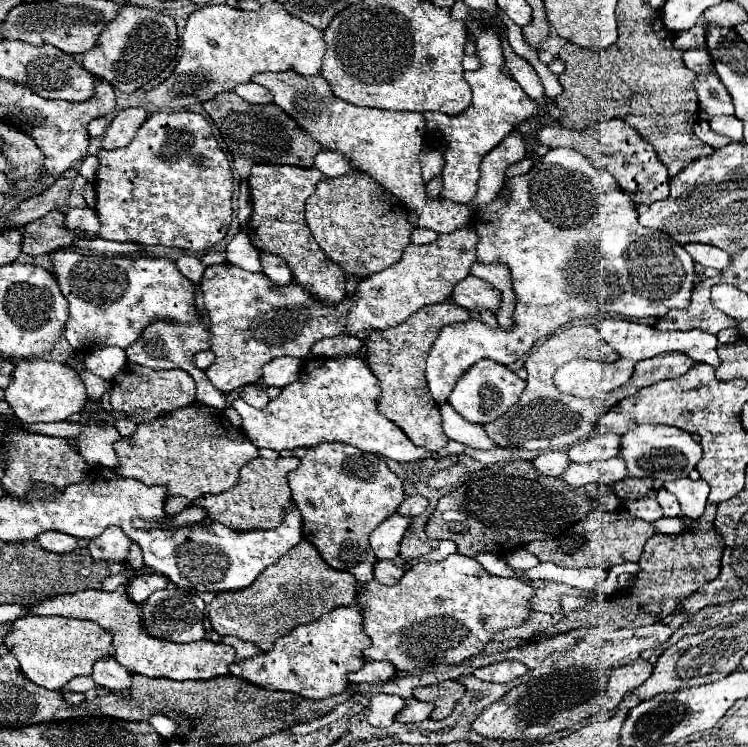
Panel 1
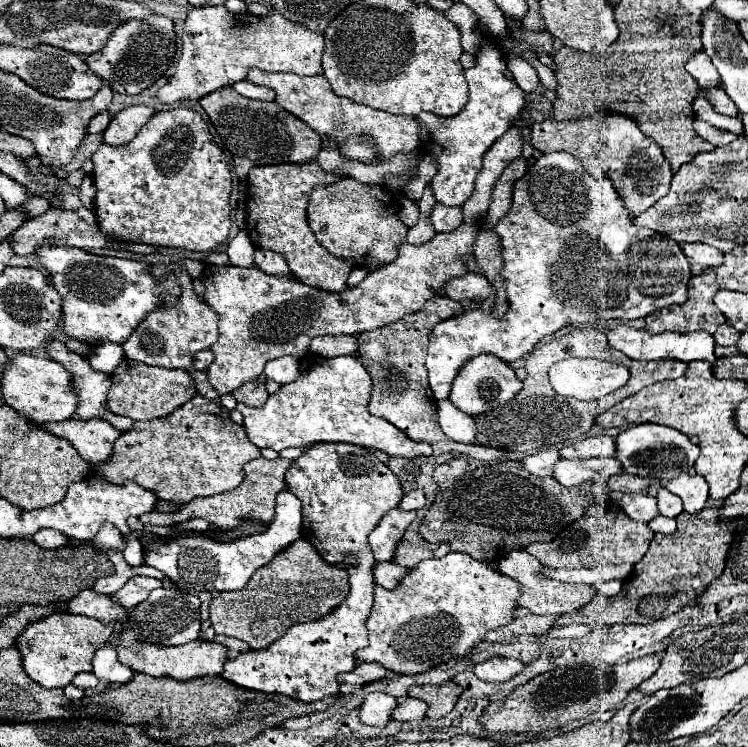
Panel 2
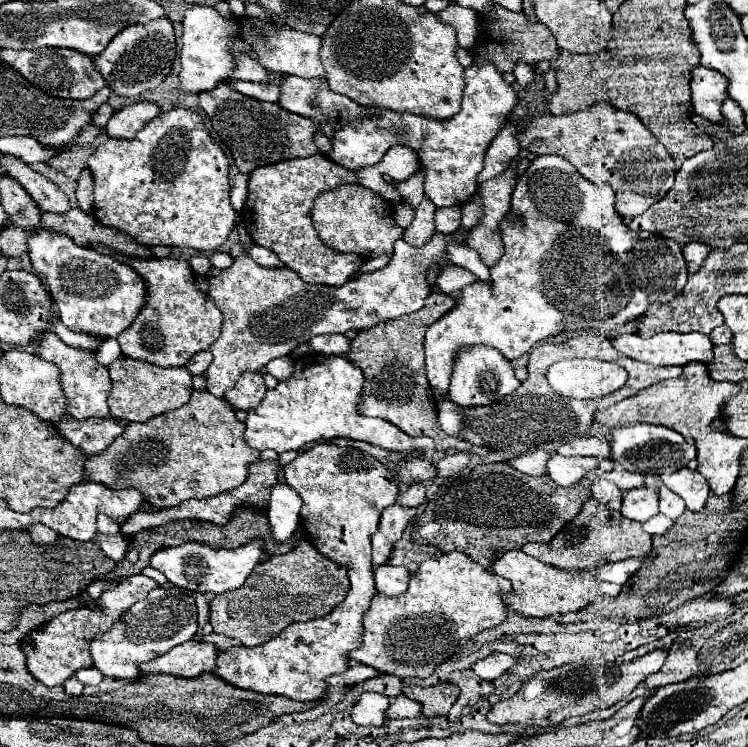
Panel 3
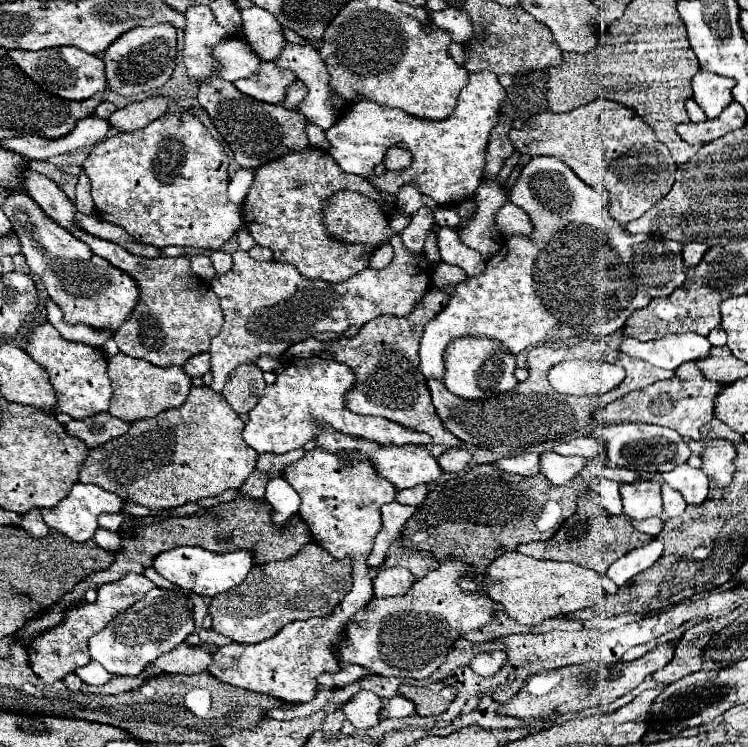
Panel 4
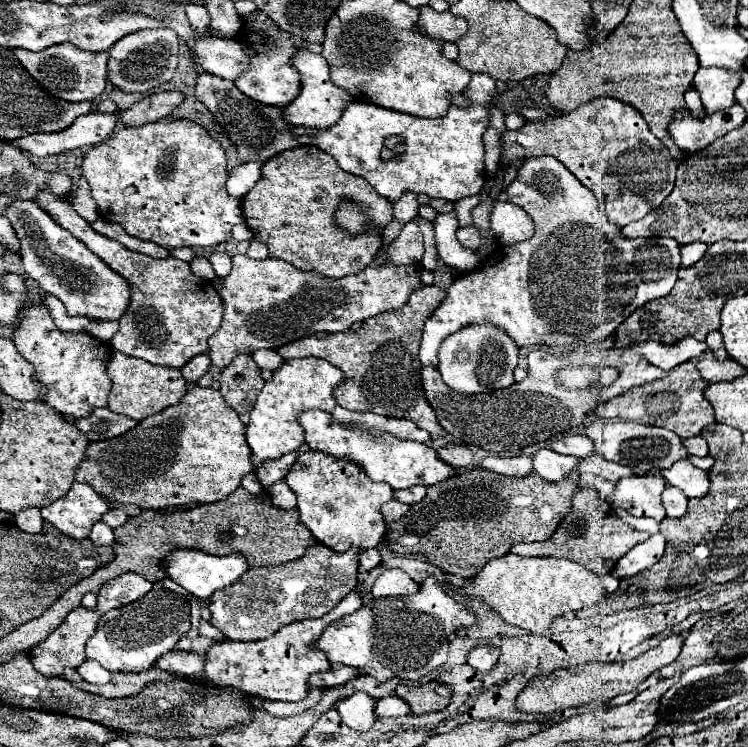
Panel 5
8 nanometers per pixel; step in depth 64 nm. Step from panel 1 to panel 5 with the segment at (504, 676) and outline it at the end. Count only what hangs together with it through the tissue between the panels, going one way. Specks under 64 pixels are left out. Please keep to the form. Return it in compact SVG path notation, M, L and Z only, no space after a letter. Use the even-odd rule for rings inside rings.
M478 646L468 654L468 664L478 672L490 672L500 658L500 650L494 646Z

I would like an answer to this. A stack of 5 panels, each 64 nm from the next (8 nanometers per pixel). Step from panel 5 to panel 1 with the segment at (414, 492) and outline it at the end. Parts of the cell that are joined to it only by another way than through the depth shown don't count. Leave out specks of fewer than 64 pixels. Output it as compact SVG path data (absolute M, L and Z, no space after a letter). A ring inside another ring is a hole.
M420 494L406 496L406 500L398 508L398 514L406 516L406 518L416 518L426 510L426 506L428 506L428 500L424 496L420 496Z

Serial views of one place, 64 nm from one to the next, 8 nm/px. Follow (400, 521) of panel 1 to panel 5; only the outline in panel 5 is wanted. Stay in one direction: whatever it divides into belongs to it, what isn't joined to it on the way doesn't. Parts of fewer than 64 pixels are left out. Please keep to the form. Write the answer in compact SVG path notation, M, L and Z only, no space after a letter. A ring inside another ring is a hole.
M390 500L390 502L386 502L386 504L382 506L384 522L386 522L386 524L394 524L394 522L398 522L400 516L404 516L408 510L410 510L408 504L402 504L402 502L398 502L398 500ZM380 548L364 550L364 552L360 554L360 568L368 572L368 570L372 570L372 568L380 566L380 560L382 560L382 556L380 556Z

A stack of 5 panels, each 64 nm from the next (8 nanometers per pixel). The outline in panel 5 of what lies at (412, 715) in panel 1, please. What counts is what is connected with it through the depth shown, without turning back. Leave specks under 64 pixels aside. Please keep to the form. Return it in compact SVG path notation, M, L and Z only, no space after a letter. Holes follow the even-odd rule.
M388 696L388 698L380 698L378 704L376 704L376 714L382 716L382 718L388 718L388 716L406 716L410 714L410 706L398 698L398 696Z

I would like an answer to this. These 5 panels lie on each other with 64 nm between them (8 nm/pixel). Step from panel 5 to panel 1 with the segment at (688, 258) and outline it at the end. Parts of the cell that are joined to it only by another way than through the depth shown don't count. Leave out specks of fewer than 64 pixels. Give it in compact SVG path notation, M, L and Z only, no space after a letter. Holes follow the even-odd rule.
M686 244L684 246L686 252L694 258L696 264L704 266L704 268L714 268L714 270L724 270L732 264L732 258L728 252L716 248L716 246L708 246L708 244Z

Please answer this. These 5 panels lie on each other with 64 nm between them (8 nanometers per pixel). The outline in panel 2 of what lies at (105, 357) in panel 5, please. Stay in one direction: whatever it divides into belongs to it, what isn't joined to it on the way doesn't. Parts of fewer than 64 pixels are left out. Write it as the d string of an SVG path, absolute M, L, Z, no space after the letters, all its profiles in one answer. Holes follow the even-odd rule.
M52 340L46 350L52 360L60 362L62 366L66 366L66 370L72 372L72 382L74 382L72 386L78 394L76 414L82 420L90 420L96 416L96 418L110 420L120 432L128 432L128 428L132 428L134 422L130 418L122 418L108 412L106 399L112 384L110 376L92 370L86 358L74 354L58 340Z

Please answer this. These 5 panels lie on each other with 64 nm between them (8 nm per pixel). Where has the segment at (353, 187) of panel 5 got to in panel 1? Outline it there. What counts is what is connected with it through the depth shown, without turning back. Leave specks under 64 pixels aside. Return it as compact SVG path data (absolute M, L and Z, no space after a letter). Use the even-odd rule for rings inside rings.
M254 164L248 186L252 198L252 216L248 222L248 236L252 244L266 254L274 254L286 260L292 270L294 282L302 286L310 296L320 300L320 304L336 306L344 300L346 278L338 264L328 262L322 248L316 244L314 236L306 228L304 204L320 180L326 176L318 168L298 168L298 166L274 166L274 164Z

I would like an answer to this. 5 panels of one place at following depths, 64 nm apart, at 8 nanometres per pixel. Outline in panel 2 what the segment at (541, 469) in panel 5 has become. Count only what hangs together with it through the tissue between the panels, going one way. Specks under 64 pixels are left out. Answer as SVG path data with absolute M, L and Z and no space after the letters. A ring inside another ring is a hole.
M592 458L592 460L560 460L554 478L564 486L578 486L590 480L608 482L608 478L622 474L618 458Z

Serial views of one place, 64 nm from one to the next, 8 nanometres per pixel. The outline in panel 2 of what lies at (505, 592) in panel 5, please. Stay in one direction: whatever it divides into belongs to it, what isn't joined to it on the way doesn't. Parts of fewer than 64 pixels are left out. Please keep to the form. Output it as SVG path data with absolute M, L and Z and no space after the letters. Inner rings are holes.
M512 550L498 562L498 570L502 574L514 578L522 586L520 606L534 614L566 614L566 612L572 612L576 608L584 606L586 602L590 602L590 598L596 594L594 586L566 584L566 582L544 578L544 576L540 576L540 568L542 568L542 564L534 556L530 556L526 550Z

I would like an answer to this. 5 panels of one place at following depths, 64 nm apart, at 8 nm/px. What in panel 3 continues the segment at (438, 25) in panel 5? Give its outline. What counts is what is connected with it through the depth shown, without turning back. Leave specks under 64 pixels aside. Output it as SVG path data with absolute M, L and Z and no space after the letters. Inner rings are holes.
M450 4L446 10L438 12L440 20L456 28L458 34L458 44L466 50L474 48L476 38L478 38L478 16L472 8L464 8L458 4Z

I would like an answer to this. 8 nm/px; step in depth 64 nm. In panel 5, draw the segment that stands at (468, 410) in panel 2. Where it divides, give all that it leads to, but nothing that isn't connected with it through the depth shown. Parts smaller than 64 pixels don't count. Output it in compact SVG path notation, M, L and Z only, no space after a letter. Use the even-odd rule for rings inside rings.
M474 324L472 328L464 328L440 346L438 352L440 360L440 374L442 380L456 392L462 394L482 394L482 392L494 392L500 388L508 388L514 384L514 368L518 364L518 348L500 332L498 328L492 328L492 324Z

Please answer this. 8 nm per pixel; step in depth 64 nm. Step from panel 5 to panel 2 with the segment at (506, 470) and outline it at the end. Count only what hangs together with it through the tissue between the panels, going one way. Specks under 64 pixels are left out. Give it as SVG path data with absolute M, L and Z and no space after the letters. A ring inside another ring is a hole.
M540 450L534 456L528 456L522 460L524 468L528 468L528 472L536 474L536 476L554 476L554 466L560 460L560 452L558 450Z

